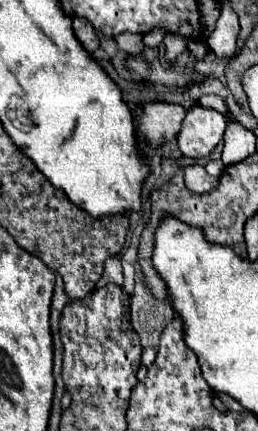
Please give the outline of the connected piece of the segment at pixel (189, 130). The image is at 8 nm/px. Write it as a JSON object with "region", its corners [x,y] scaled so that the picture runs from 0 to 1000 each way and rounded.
{"region":[[[748,244],[725,258],[702,304],[686,313],[694,350],[733,369],[802,364],[826,341],[864,323],[872,295],[880,276],[849,258]]]}

